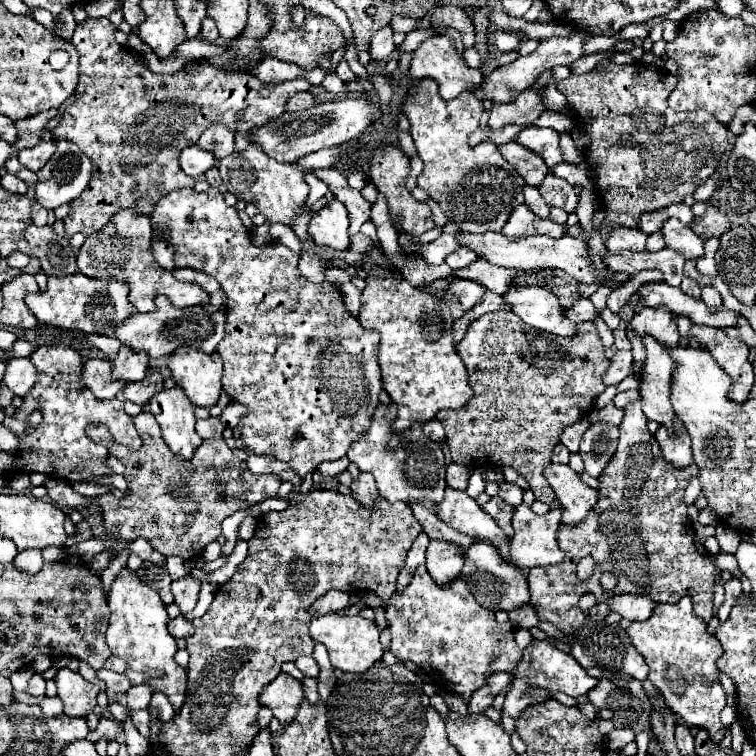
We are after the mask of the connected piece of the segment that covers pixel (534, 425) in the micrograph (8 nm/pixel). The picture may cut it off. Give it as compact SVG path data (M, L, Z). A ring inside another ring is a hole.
M497 310L477 318L469 326L465 338L457 346L457 354L461 356L469 373L469 386L473 388L473 396L461 410L441 410L435 416L445 428L453 462L473 470L513 466L529 482L535 498L539 502L551 504L555 500L555 494L543 478L543 470L551 464L551 454L559 444L561 430L573 422L579 422L581 414L589 414L595 406L597 396L607 388L603 374L605 368L609 368L609 360L603 354L595 324L583 322L579 324L577 338L561 338L527 326L517 318L517 314ZM501 454L511 454L511 462L503 460L505 464L501 464Z

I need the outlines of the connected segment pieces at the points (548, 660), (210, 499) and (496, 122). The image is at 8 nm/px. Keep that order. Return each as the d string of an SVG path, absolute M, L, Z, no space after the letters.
M533 640L525 650L523 650L523 658L517 664L515 676L525 680L529 686L533 688L545 688L549 692L565 692L567 696L581 696L587 694L593 686L597 686L597 678L587 676L587 672L581 668L581 664L571 656L565 654L561 650L557 650L555 646L551 646L547 640Z
M149 412L135 416L135 428L143 440L139 450L129 450L127 446L113 444L109 446L109 454L119 458L125 464L125 480L129 484L129 490L123 498L117 498L113 492L101 494L97 498L97 504L103 514L103 526L109 538L115 542L133 542L135 538L145 538L153 550L161 552L163 556L181 556L185 560L199 558L205 550L205 546L219 538L221 534L221 522L231 516L233 512L241 508L251 508L267 498L273 498L281 486L281 478L275 474L253 474L241 462L233 450L227 446L223 438L219 440L203 440L203 444L195 450L195 456L191 460L185 460L181 456L175 456L167 444L161 438L161 430L155 422L155 418Z
M529 88L521 92L515 102L505 104L505 106L493 106L491 116L489 116L489 128L499 130L505 128L507 124L517 124L517 126L527 126L533 124L543 112L541 106L541 94L539 88Z

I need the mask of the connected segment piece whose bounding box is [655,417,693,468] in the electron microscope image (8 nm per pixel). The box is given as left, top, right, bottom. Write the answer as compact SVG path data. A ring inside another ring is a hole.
M677 417L674 421L675 438L667 434L667 430L661 426L655 432L655 440L661 446L661 452L667 462L671 462L675 468L685 468L693 464L693 454L691 454L691 440L687 430L681 420Z

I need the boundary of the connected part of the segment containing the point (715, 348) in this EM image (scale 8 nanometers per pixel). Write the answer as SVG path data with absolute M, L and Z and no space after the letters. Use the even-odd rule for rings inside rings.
M693 326L691 334L711 352L717 364L731 376L733 388L729 398L745 402L753 386L753 366L747 360L747 346L737 338L729 338L721 328Z

